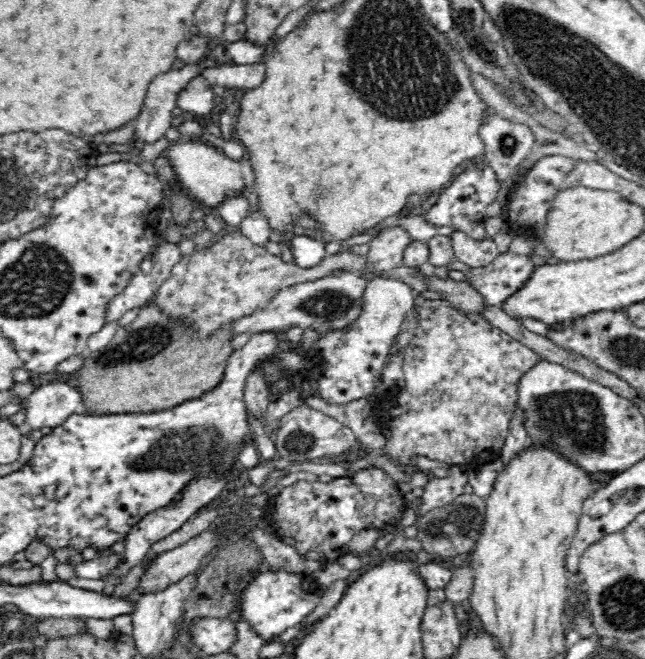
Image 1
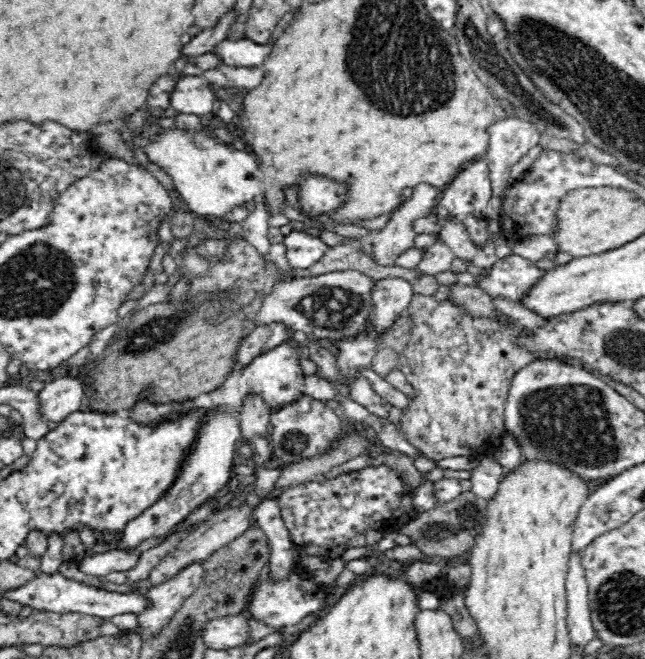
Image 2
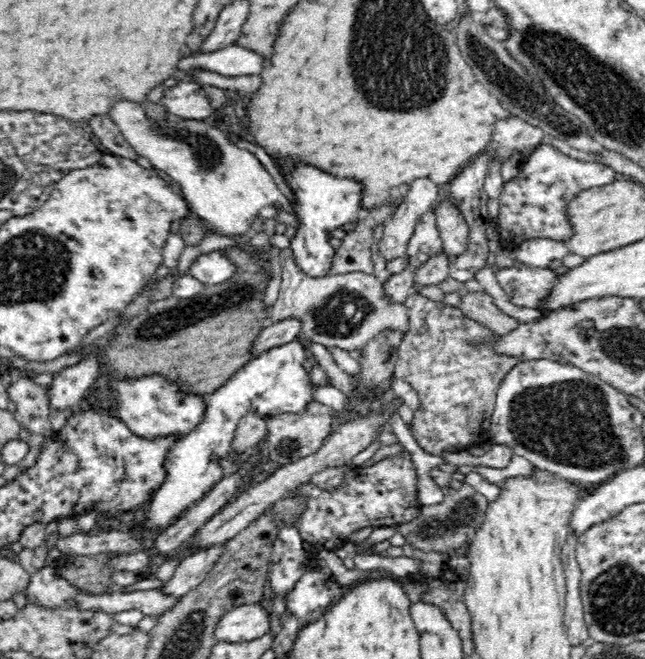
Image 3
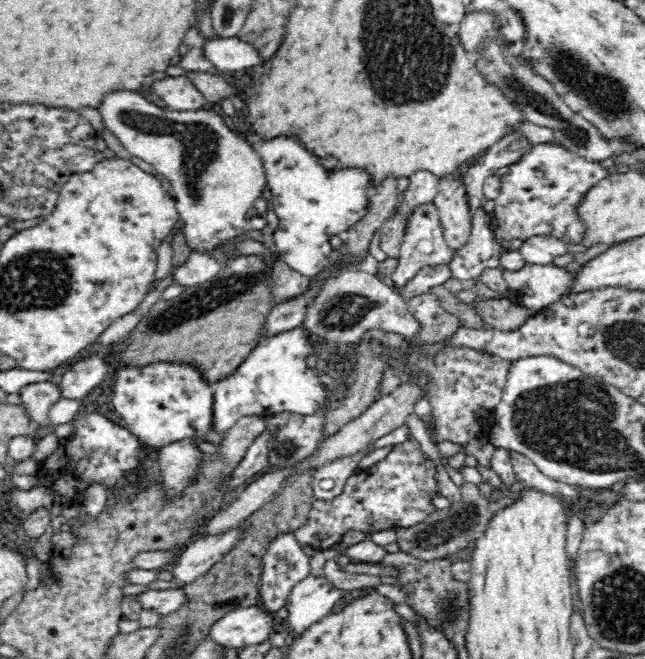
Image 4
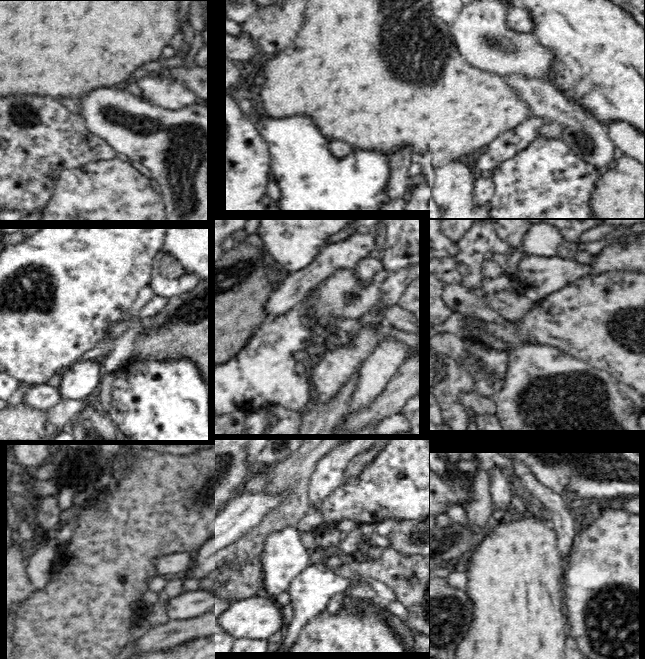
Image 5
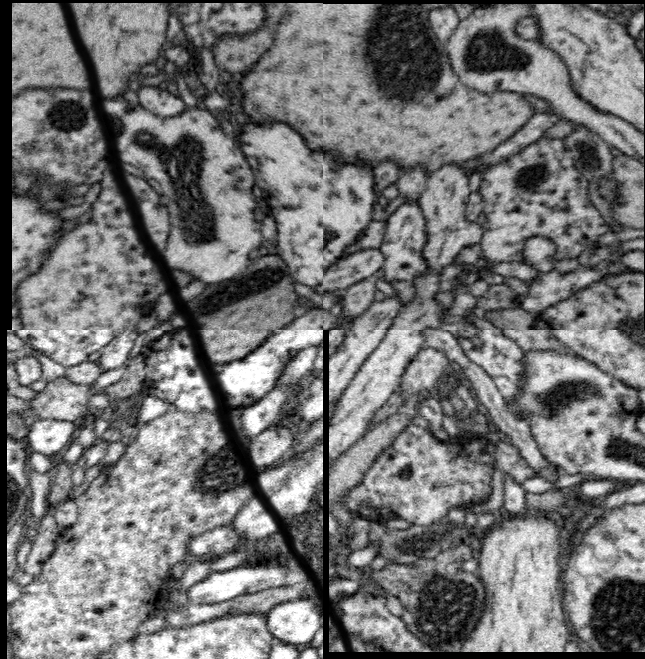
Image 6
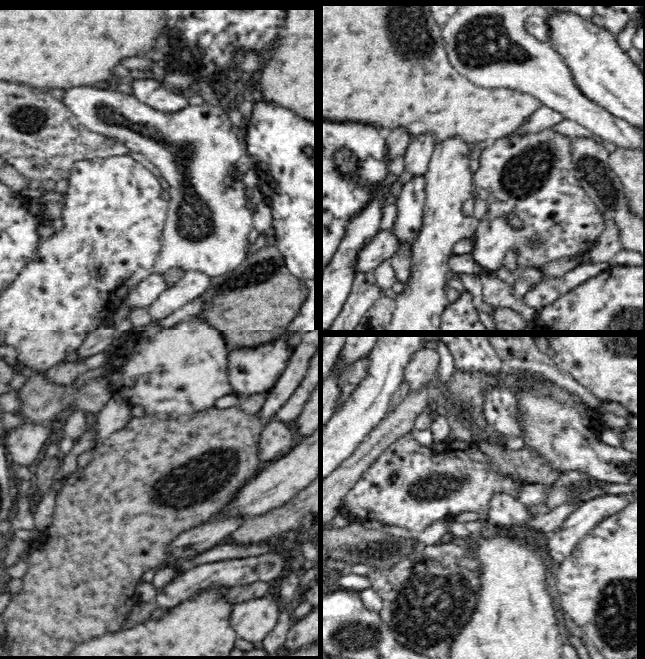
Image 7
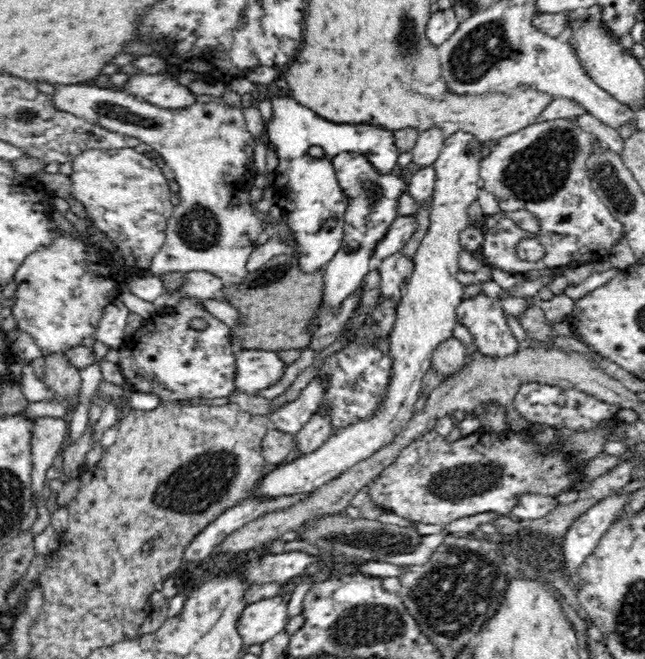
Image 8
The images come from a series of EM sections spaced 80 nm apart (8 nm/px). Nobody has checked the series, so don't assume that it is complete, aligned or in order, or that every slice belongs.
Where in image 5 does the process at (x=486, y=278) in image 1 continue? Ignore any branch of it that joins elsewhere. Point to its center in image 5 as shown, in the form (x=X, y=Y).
(x=538, y=276)

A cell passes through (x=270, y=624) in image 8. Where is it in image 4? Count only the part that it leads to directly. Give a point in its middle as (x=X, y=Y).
(x=241, y=628)

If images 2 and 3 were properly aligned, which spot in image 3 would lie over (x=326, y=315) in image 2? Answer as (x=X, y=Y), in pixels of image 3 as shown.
(x=330, y=319)

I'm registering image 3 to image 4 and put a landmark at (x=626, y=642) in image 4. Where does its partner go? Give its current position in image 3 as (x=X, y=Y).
(x=622, y=638)

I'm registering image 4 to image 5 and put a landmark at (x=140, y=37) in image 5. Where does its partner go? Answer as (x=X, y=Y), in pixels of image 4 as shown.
(x=149, y=36)

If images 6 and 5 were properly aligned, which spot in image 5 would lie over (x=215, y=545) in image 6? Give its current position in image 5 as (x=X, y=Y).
(x=193, y=563)

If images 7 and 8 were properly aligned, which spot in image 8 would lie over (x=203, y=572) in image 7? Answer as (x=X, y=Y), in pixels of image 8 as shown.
(x=206, y=580)

